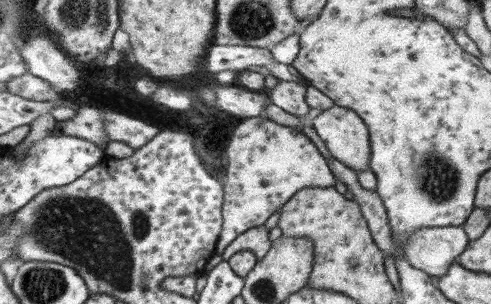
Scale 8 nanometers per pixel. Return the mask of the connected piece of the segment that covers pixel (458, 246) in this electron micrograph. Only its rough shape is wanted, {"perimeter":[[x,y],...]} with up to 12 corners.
{"perimeter":[[464,226],[424,227],[407,259],[445,275],[470,242]]}

